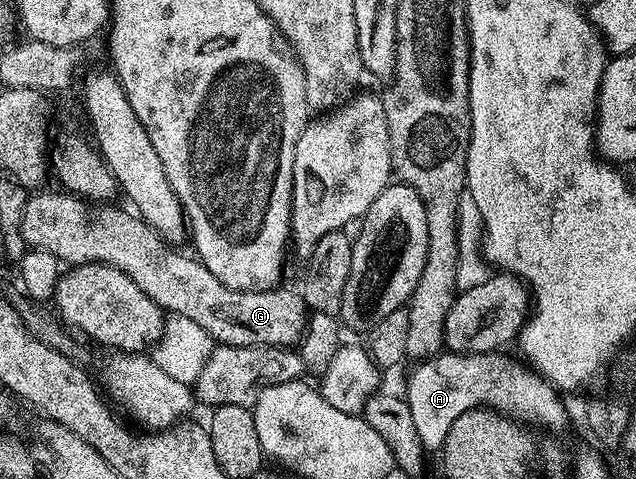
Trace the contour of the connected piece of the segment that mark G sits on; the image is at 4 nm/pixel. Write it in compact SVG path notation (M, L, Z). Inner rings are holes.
M36 192L29 197L28 202L25 204L25 212L22 214L22 239L28 248L50 252L55 258L59 258L61 263L71 264L72 266L80 266L83 262L106 262L109 266L118 268L123 274L130 276L130 280L134 280L134 284L138 284L138 288L142 288L142 292L146 292L146 296L150 296L150 300L157 302L161 310L177 314L178 316L186 316L186 320L194 320L194 324L202 324L202 328L206 328L206 332L212 337L213 343L221 346L286 346L292 348L304 337L304 329L308 326L308 315L310 311L308 305L304 302L303 293L296 291L295 294L292 290L284 290L285 288L274 290L235 290L226 284L222 284L222 280L218 280L218 276L214 276L214 272L210 272L210 268L203 266L199 258L193 256L191 253L188 253L189 255L179 254L176 251L179 249L173 248L169 243L165 242L151 226L145 224L143 218L129 212L127 209L125 209L126 211L119 210L118 207L112 206L116 204L104 204L96 208L91 218L88 215L89 203L83 198L77 198L76 195L67 192L59 192L60 194L40 193L44 192Z

